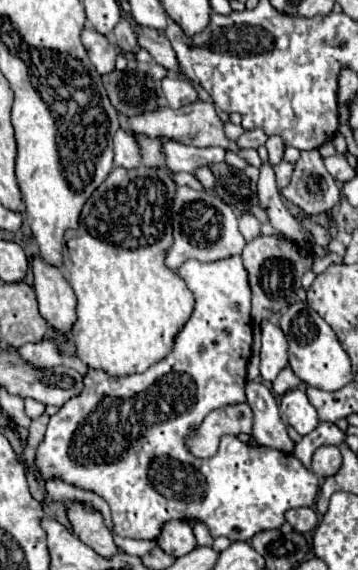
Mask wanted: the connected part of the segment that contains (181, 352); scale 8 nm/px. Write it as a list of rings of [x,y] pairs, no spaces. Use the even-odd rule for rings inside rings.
[[[229,257],[229,259],[221,259],[221,261],[213,261],[213,263],[199,263],[199,261],[189,259],[177,269],[177,275],[187,283],[187,287],[195,295],[195,311],[193,311],[191,319],[185,323],[185,327],[181,329],[181,333],[177,335],[171,353],[163,361],[151,365],[145,373],[141,373],[141,375],[135,373],[135,375],[127,375],[127,377],[121,377],[121,379],[113,379],[105,371],[89,369],[89,373],[85,377],[85,391],[81,395],[77,395],[77,399],[69,399],[69,403],[65,403],[65,407],[61,407],[59,413],[55,413],[49,419],[45,439],[37,447],[37,455],[35,455],[37,475],[43,481],[59,479],[59,481],[69,483],[73,487],[81,487],[81,489],[87,489],[87,491],[93,491],[93,493],[101,495],[107,501],[107,505],[111,507],[115,533],[119,533],[121,537],[157,539],[167,521],[171,521],[171,519],[179,519],[179,521],[197,519],[197,521],[207,525],[207,529],[211,531],[213,537],[221,537],[223,535],[229,541],[249,541],[253,535],[257,535],[261,531],[279,529],[285,523],[285,511],[289,511],[293,507],[311,507],[313,501],[315,501],[313,499],[315,497],[315,475],[313,475],[311,469],[307,469],[291,453],[283,453],[283,451],[269,449],[269,447],[259,447],[259,445],[247,445],[247,443],[241,443],[237,437],[223,437],[221,445],[219,445],[219,451],[209,459],[199,459],[187,449],[187,437],[199,427],[199,423],[205,419],[207,413],[211,413],[215,409],[221,409],[221,407],[227,407],[227,405],[237,405],[237,403],[245,403],[247,401],[245,399],[245,383],[247,383],[247,363],[249,363],[249,357],[251,357],[251,341],[253,341],[251,289],[249,289],[247,271],[243,267],[241,257]]]

